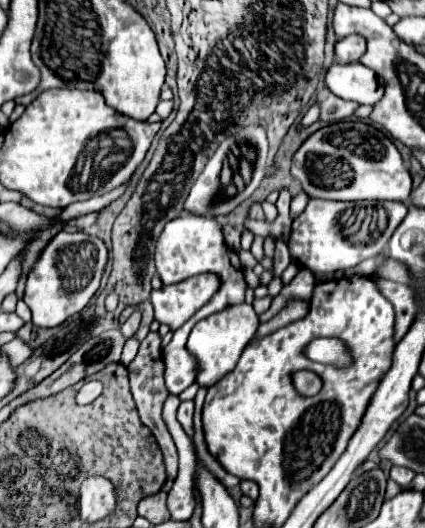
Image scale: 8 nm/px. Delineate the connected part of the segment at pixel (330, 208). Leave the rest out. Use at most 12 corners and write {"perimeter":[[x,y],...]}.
{"perimeter":[[308,200],[290,254],[312,272],[338,272],[382,254],[408,214],[384,202],[382,238],[354,226],[356,204]]}

